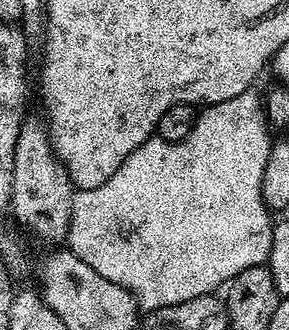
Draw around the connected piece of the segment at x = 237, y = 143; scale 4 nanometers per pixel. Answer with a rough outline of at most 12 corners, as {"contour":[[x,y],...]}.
{"contour":[[252,89],[74,192],[66,246],[144,312],[266,264]]}

